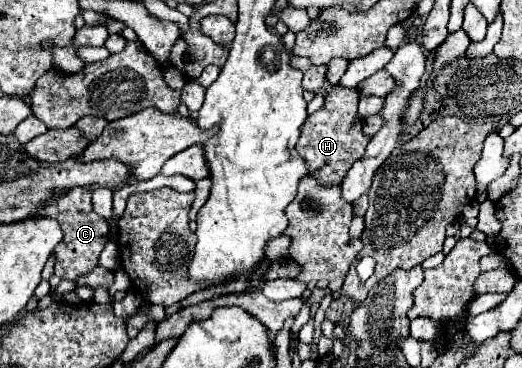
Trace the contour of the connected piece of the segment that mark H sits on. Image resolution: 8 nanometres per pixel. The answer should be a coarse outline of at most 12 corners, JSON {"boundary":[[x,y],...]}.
{"boundary":[[293,57],[303,89],[327,91],[301,127],[297,153],[323,185],[339,185],[369,137],[357,89],[331,85],[325,65]]}

